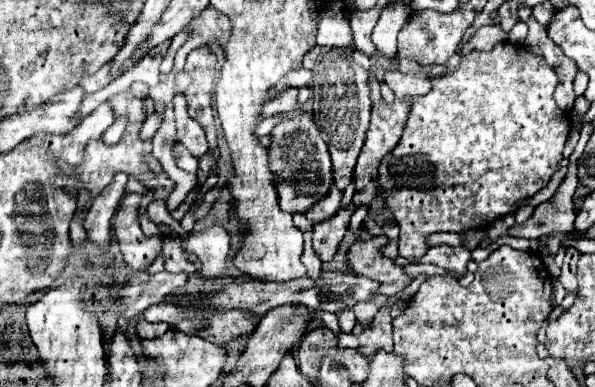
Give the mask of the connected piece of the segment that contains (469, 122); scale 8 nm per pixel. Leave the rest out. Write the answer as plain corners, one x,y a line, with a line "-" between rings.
503,41
491,51
471,51
463,57
457,71
435,77
425,97
411,99
403,137
379,167
383,193
373,205
373,209
387,207
393,213
401,229
401,257
421,259
429,249
425,237
431,233
489,227
549,183
559,169
563,147
571,133
571,117
553,101
555,87
557,73
541,55
527,51
523,45

